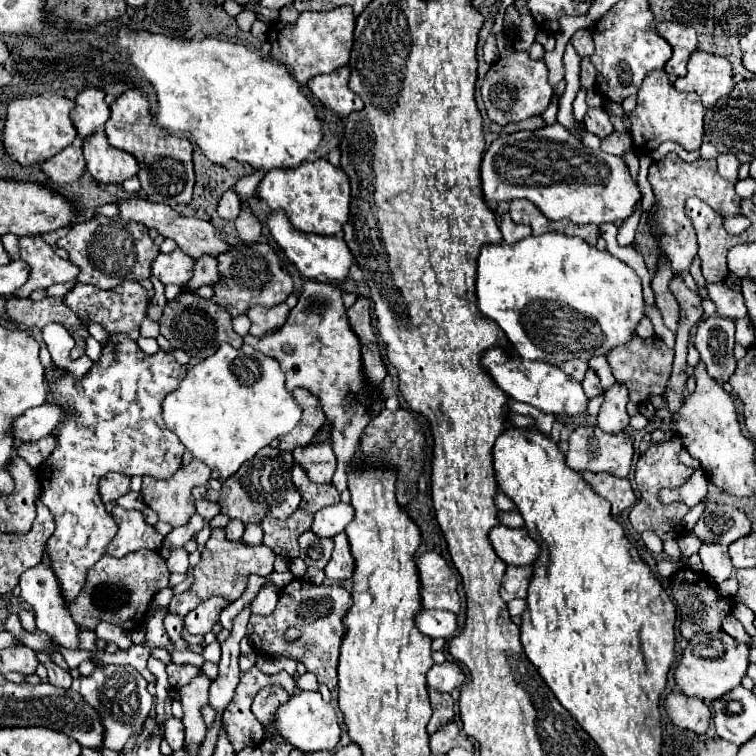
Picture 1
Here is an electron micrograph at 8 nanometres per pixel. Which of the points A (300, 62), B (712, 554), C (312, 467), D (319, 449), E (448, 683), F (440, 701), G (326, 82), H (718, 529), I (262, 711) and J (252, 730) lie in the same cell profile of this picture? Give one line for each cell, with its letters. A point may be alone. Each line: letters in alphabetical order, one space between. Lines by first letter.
A
B
C D
E
F
G
H
I
J

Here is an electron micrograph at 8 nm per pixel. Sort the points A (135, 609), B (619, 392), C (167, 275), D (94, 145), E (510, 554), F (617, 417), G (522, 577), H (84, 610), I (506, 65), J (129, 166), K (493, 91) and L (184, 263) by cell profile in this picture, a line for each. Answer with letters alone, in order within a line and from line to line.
A H
B F
C L
D J
E
G
I K

